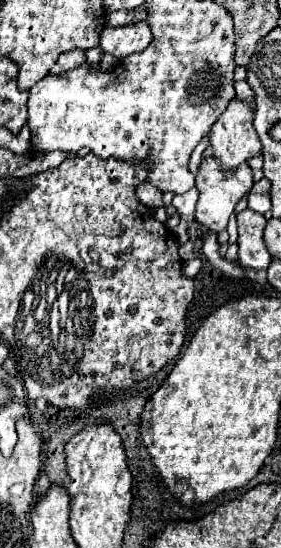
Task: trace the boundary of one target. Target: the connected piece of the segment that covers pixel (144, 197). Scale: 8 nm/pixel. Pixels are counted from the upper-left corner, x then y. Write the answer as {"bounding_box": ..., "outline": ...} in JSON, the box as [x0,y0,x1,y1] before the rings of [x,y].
{"bounding_box":[136,182,164,208],"outline":[[[149,182],[139,185],[136,189],[136,195],[141,203],[150,208],[164,206],[163,193]]]}

